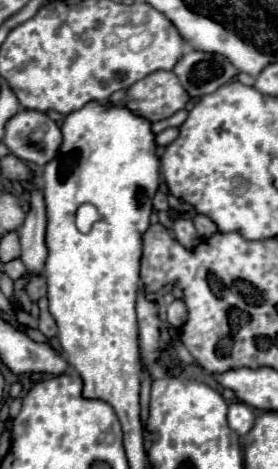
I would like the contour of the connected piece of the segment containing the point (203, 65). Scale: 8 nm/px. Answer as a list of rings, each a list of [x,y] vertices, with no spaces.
[[[189,51],[175,65],[173,73],[189,97],[203,97],[217,91],[221,85],[227,85],[239,71],[223,55]]]

